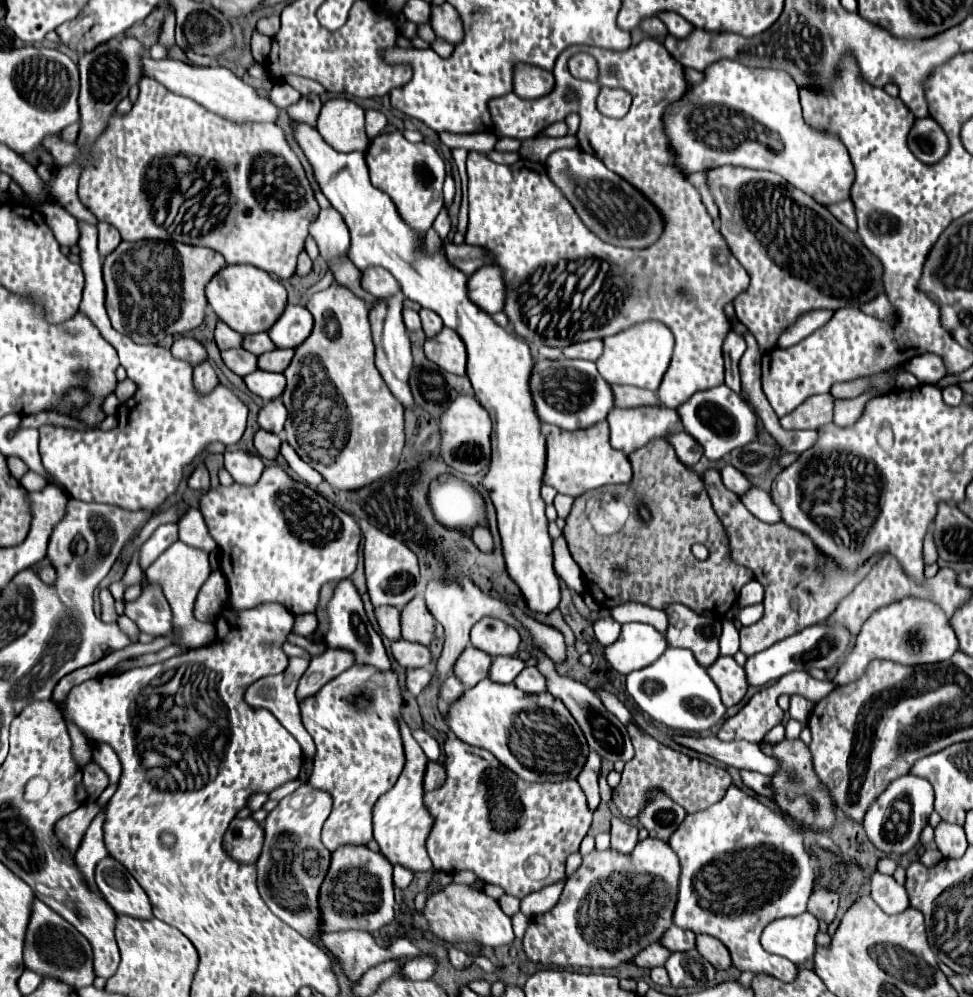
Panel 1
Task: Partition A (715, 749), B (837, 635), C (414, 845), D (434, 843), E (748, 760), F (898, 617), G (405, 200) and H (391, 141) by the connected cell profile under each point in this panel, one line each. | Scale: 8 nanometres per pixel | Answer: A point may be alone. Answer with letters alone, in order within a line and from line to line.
A E
B
C
D
F
G H

